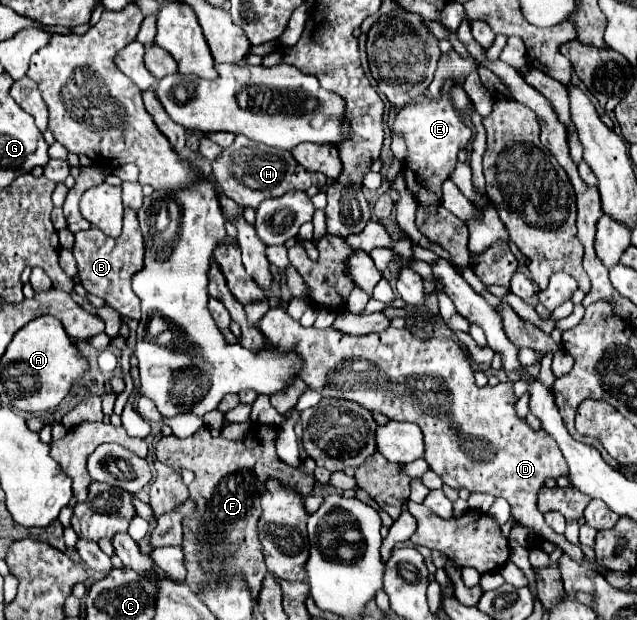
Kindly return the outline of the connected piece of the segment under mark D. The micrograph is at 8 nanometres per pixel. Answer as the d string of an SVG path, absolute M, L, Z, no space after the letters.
M270 309L258 321L258 327L274 347L288 353L292 351L298 357L302 357L302 369L298 375L310 389L318 391L322 397L356 401L358 405L370 411L378 411L388 419L416 423L424 435L424 449L426 449L424 459L430 465L430 469L442 477L446 485L450 485L452 489L466 487L472 493L478 491L478 493L504 497L512 507L512 517L518 523L532 527L542 539L562 547L562 551L570 555L576 563L582 563L584 567L596 571L596 565L586 561L578 545L566 541L564 535L556 535L544 523L542 513L538 513L536 507L536 493L544 485L544 481L550 477L556 479L560 475L566 475L566 461L562 459L562 453L542 429L532 431L526 421L520 421L516 417L514 403L518 399L512 391L512 381L498 383L496 387L478 387L474 383L474 371L470 359L460 343L446 337L430 337L428 341L420 341L412 337L408 329L396 329L396 327L388 327L380 333L368 333L368 335L348 335L332 327L324 331L314 327L304 329L298 321L290 319L284 309Z

